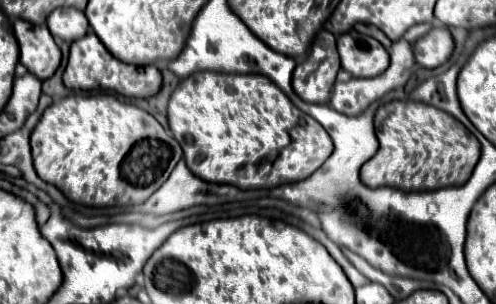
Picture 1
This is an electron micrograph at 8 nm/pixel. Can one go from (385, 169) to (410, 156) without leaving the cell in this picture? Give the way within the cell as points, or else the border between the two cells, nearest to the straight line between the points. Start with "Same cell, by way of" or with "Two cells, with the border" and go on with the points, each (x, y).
Same cell, by way of (402, 162)

